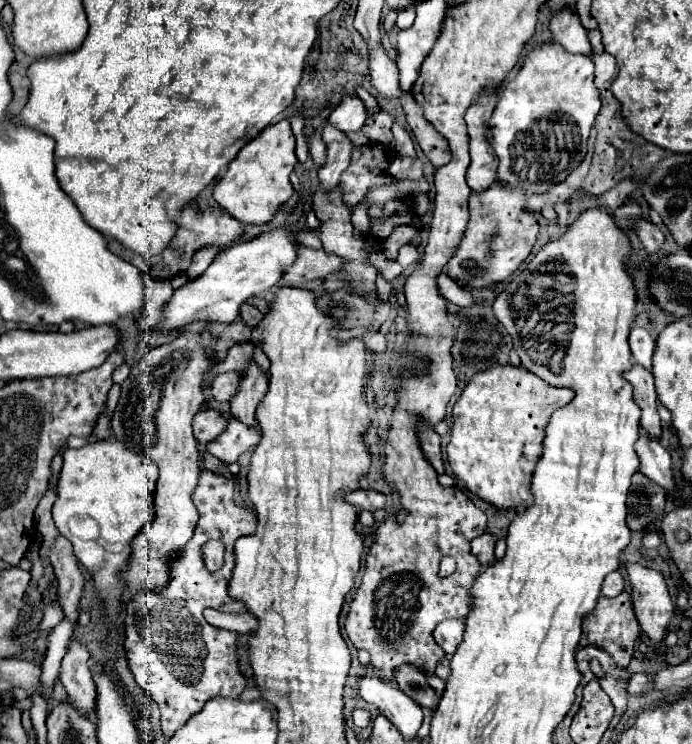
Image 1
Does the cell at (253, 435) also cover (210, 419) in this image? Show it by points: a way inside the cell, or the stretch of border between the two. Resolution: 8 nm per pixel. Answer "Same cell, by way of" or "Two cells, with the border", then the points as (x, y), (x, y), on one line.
Two cells, with the border (203, 448), (226, 430), (226, 427), (228, 426), (228, 417)

